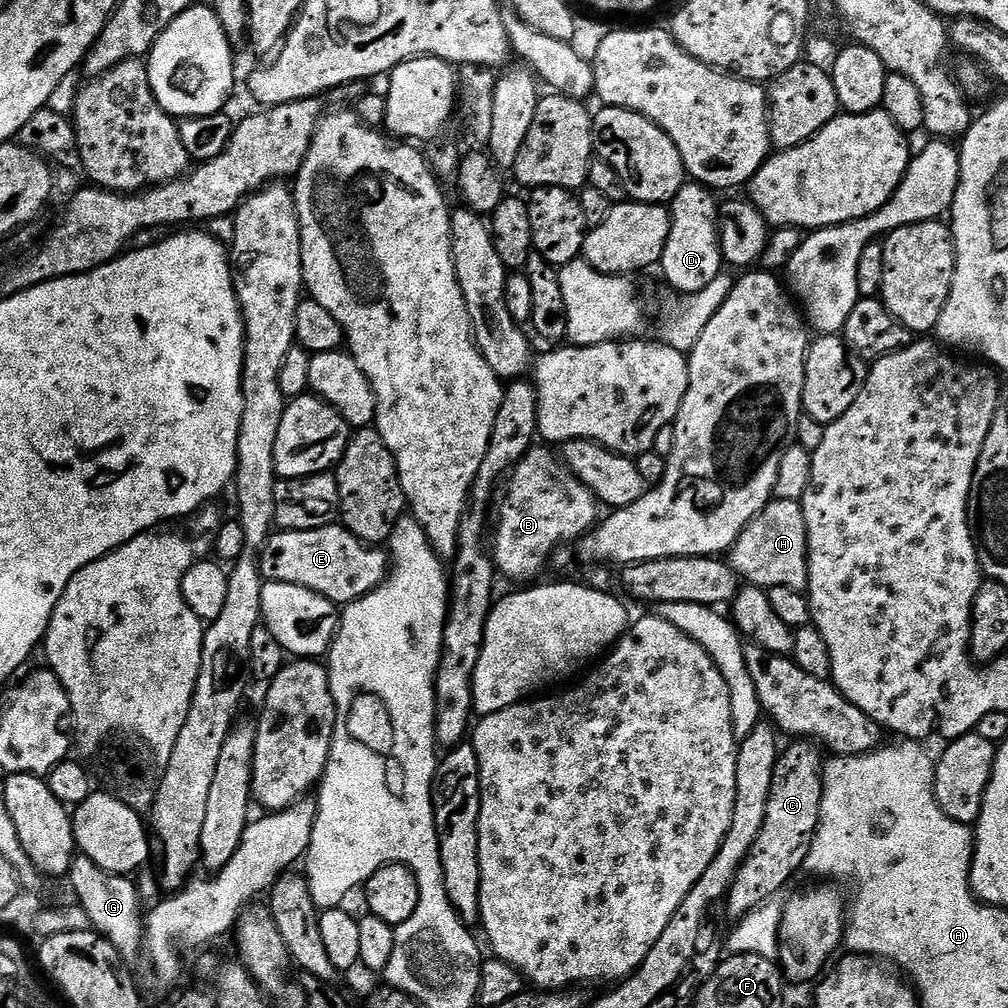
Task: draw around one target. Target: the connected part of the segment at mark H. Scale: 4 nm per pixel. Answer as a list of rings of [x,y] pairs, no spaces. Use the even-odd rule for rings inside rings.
[[[773,499],[744,527],[726,559],[741,581],[765,590],[786,586],[795,592],[808,591],[808,535],[806,518],[798,500]]]

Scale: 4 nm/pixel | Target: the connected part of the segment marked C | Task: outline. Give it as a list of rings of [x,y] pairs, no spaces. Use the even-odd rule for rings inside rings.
[[[792,742],[779,753],[776,769],[773,771],[772,789],[766,806],[765,822],[758,834],[753,848],[749,851],[741,867],[737,870],[735,883],[732,884],[726,904],[736,904],[736,912],[759,907],[769,898],[775,897],[783,880],[788,880],[792,872],[800,872],[804,867],[804,859],[810,854],[812,843],[816,837],[816,827],[820,824],[820,807],[824,793],[822,775],[821,749],[812,742]]]

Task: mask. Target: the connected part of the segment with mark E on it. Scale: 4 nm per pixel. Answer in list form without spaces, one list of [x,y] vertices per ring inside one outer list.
[[[333,522],[314,530],[273,531],[258,553],[260,574],[268,582],[286,582],[314,590],[337,606],[347,606],[370,594],[388,579],[390,556],[383,547],[365,544],[340,522]]]

